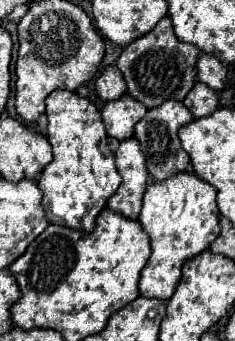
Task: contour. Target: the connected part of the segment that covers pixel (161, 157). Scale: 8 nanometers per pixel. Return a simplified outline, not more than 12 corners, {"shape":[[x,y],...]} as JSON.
{"shape":[[179,100],[147,110],[135,138],[155,180],[187,168],[177,130],[193,120]]}

